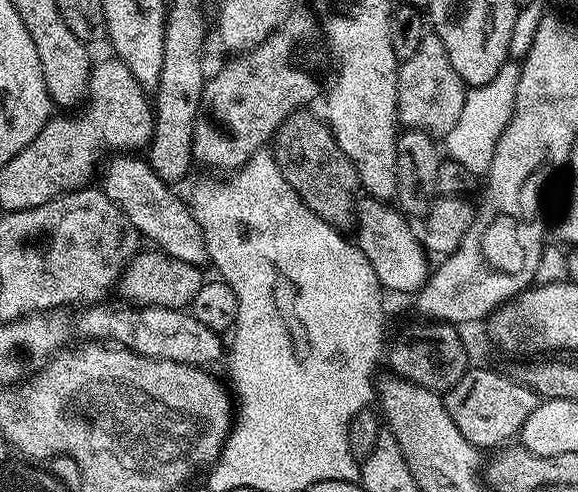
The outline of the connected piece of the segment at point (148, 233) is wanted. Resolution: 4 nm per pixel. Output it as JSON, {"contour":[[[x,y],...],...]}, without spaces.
{"contour":[[[114,154],[105,161],[101,173],[100,187],[103,192],[118,204],[120,211],[132,222],[139,237],[151,240],[153,247],[159,252],[166,252],[172,258],[180,258],[180,262],[188,262],[199,266],[209,261],[210,255],[204,242],[204,234],[200,230],[200,222],[196,222],[191,205],[186,204],[173,192],[167,181],[160,179],[152,170],[152,166],[138,154]]]}

